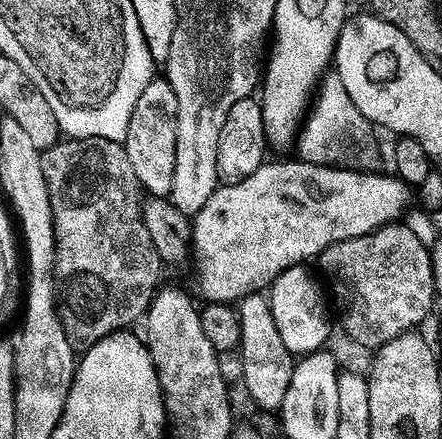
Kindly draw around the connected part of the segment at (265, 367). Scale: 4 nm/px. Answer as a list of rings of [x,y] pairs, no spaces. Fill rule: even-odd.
[[[261,293],[247,294],[237,303],[236,313],[239,326],[238,346],[242,350],[242,382],[246,385],[251,400],[260,409],[281,411],[284,392],[288,390],[288,380],[292,380],[295,355],[284,346],[270,312],[270,303]]]

